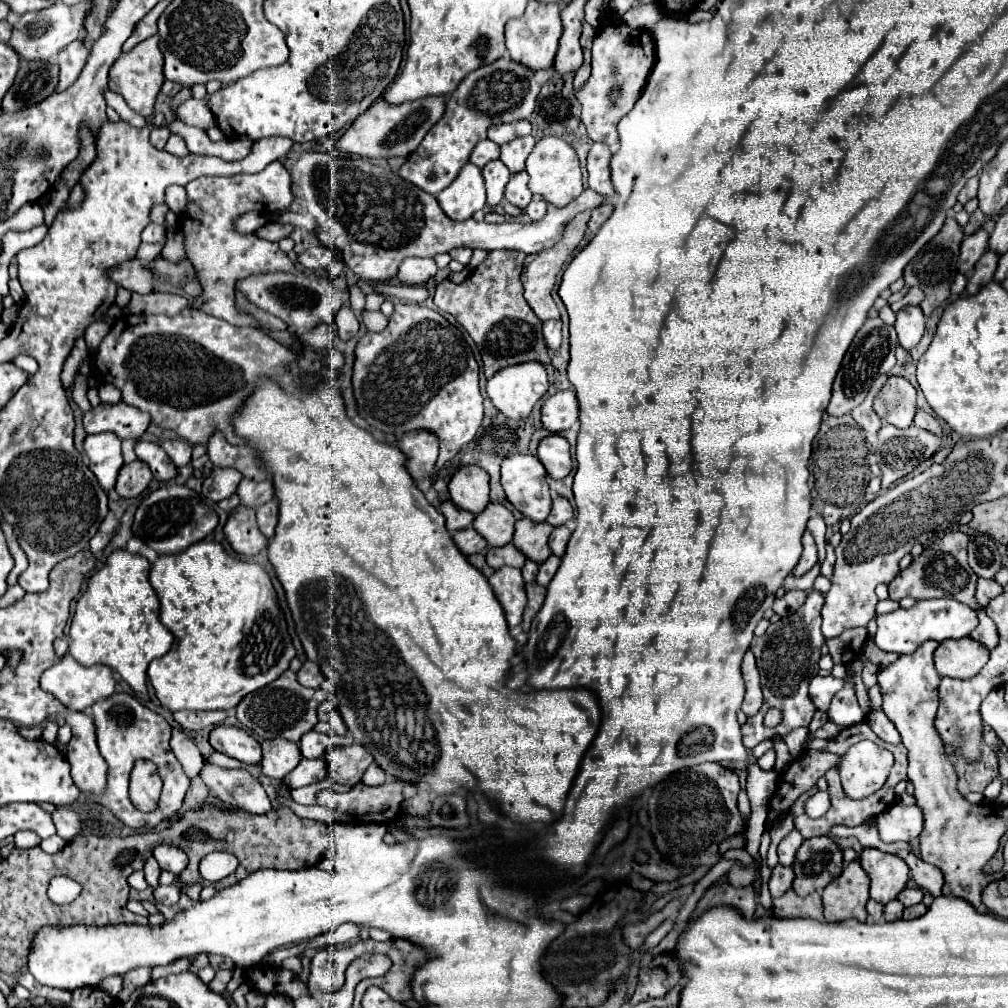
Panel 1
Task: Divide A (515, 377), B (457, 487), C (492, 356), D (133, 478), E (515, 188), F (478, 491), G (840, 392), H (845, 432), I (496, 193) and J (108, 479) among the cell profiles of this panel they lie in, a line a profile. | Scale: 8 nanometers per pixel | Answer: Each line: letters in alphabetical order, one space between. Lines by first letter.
A
B F
C
D
E
G
H
I
J

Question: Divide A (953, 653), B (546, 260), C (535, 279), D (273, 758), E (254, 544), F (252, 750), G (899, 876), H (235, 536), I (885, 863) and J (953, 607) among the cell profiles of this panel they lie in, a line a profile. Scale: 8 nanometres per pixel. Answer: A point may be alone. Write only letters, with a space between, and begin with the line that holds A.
A
B C
D
E H
F
G I
J

